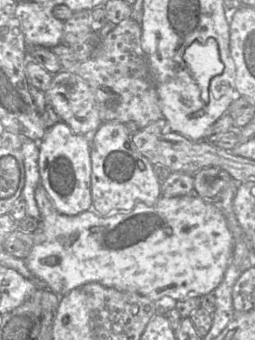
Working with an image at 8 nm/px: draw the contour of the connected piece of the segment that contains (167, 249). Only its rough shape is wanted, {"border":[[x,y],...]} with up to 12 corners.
{"border":[[41,184],[24,261],[64,296],[96,282],[153,301],[213,292],[225,216],[196,193],[106,217]]}

